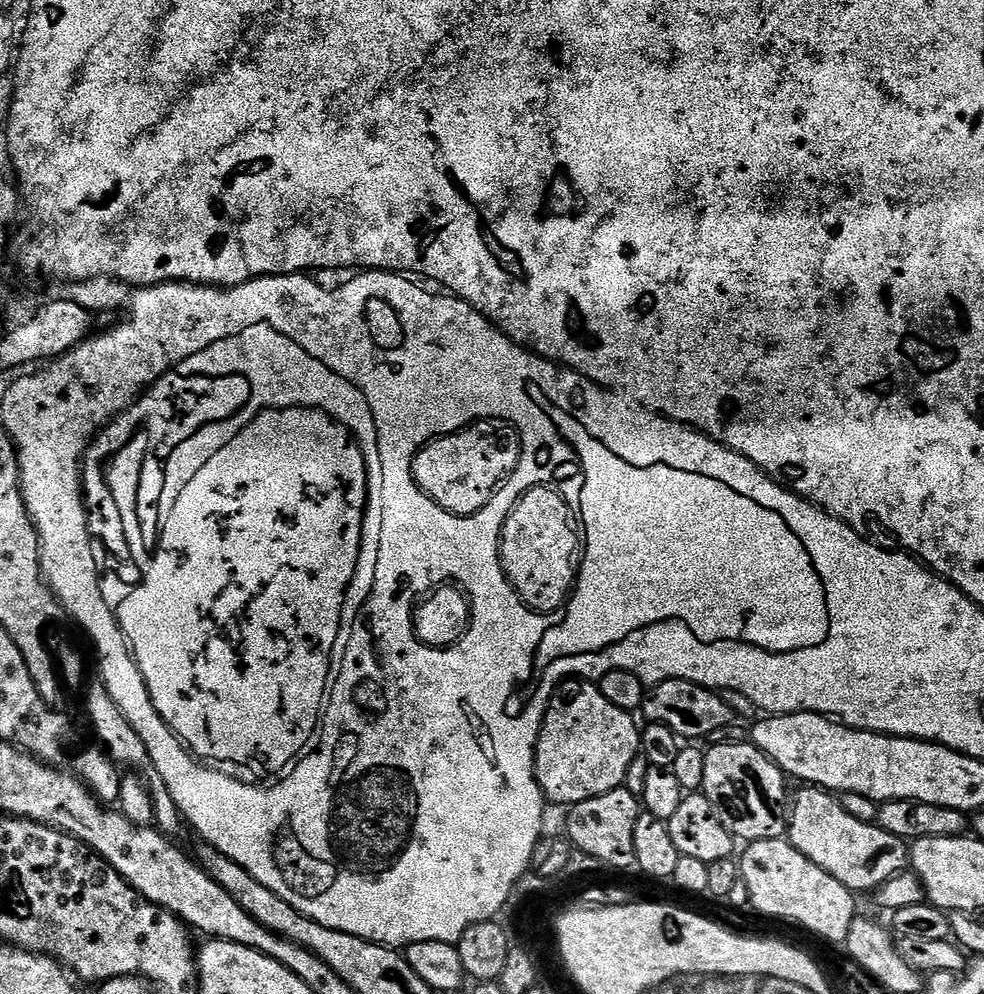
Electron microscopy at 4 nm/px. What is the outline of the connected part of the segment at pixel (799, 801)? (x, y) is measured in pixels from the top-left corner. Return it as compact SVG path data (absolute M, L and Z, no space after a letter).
M804 786L801 789L797 796L795 793L790 804L787 839L802 854L806 854L806 858L810 858L815 864L822 866L822 870L826 870L831 876L838 878L838 882L851 888L853 893L871 893L878 886L882 886L882 882L894 878L899 872L903 872L909 867L910 848L905 841L876 824L867 824L854 818L854 814L850 814L844 809L843 803L833 793L815 786Z

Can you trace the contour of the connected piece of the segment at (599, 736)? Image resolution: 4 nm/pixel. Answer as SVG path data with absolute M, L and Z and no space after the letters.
M569 678L559 685L544 712L540 741L536 743L536 776L540 779L540 788L545 797L551 803L553 800L556 804L571 806L621 787L627 778L630 764L642 751L636 719L633 713L614 706L614 702L602 694L599 683L583 678Z

